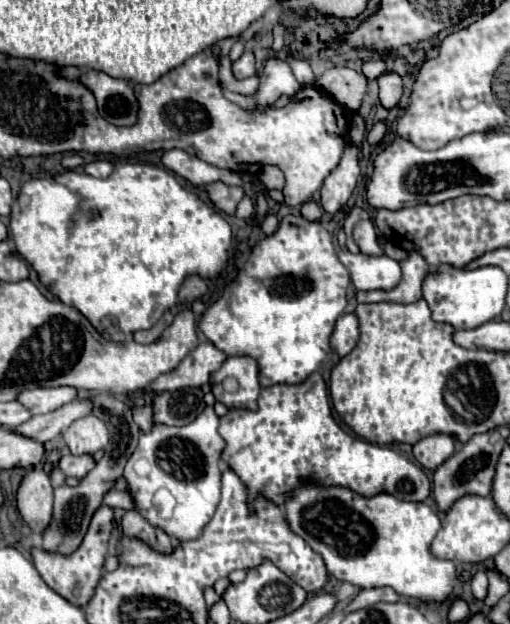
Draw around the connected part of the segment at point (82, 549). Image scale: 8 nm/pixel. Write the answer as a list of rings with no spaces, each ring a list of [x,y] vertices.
[[[101,506],[93,516],[91,526],[89,526],[81,546],[73,554],[65,556],[65,554],[59,554],[59,552],[47,552],[43,548],[31,548],[33,564],[35,564],[37,572],[41,574],[41,578],[45,580],[45,584],[51,586],[63,598],[67,598],[69,602],[73,602],[77,606],[85,606],[89,602],[89,598],[93,596],[95,586],[101,578],[111,530],[113,530],[113,508],[111,506]]]

